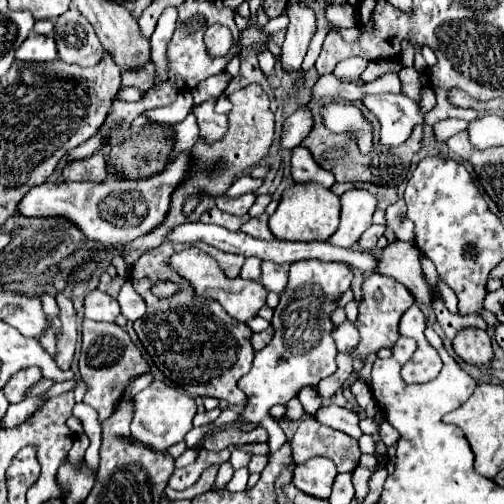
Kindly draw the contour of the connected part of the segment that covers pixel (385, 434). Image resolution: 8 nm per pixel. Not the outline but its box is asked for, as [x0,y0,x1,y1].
[380,422,398,446]

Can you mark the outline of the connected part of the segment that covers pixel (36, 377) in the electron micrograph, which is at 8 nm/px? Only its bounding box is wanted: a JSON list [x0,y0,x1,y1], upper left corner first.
[4,366,42,404]

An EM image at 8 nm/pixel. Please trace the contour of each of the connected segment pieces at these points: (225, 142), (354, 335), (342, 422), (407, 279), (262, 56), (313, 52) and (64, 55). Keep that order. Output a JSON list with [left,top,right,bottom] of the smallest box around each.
[[125,84,274,265],[334,322,360,352],[314,404,362,438],[376,240,432,304],[258,48,276,74],[302,28,328,70],[54,8,102,66]]

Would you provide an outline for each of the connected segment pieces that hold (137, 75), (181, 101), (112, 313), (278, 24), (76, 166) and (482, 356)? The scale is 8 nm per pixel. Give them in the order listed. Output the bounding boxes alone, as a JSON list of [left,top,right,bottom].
[[122,64,154,92],[143,92,193,124],[84,290,120,322],[262,13,289,34],[64,154,106,180],[452,328,494,366]]

